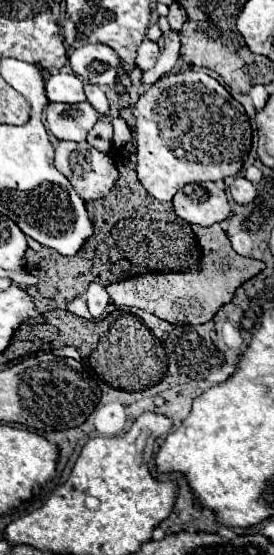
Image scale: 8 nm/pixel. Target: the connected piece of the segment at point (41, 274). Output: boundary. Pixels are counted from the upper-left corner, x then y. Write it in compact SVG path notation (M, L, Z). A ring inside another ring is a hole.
M129 141L125 147L117 149L113 153L113 159L115 159L115 165L119 169L119 179L115 181L111 193L105 199L95 201L95 203L87 203L87 213L89 213L91 223L93 223L93 235L83 243L83 249L75 257L63 257L49 247L41 247L41 251L37 251L37 253L27 249L27 257L25 257L27 271L39 279L37 289L43 297L49 297L55 301L69 301L69 299L85 293L91 281L97 281L101 285L109 285L111 271L113 271L113 283L119 283L119 281L125 281L129 277L143 275L143 273L171 273L171 271L197 271L199 269L201 247L197 245L197 239L195 239L191 225L173 213L171 203L157 201L141 187L137 173L135 173L135 165L137 165L135 141Z

